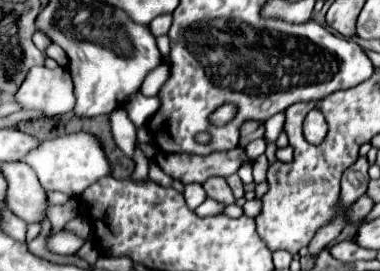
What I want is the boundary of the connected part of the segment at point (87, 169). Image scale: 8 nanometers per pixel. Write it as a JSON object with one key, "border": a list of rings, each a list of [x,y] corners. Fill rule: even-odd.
{"border":[[[75,132],[69,136],[45,140],[37,150],[29,152],[23,162],[27,162],[35,170],[45,190],[59,190],[71,198],[77,198],[87,186],[109,176],[109,160],[105,156],[105,150],[101,148],[97,136],[87,132]]]}

